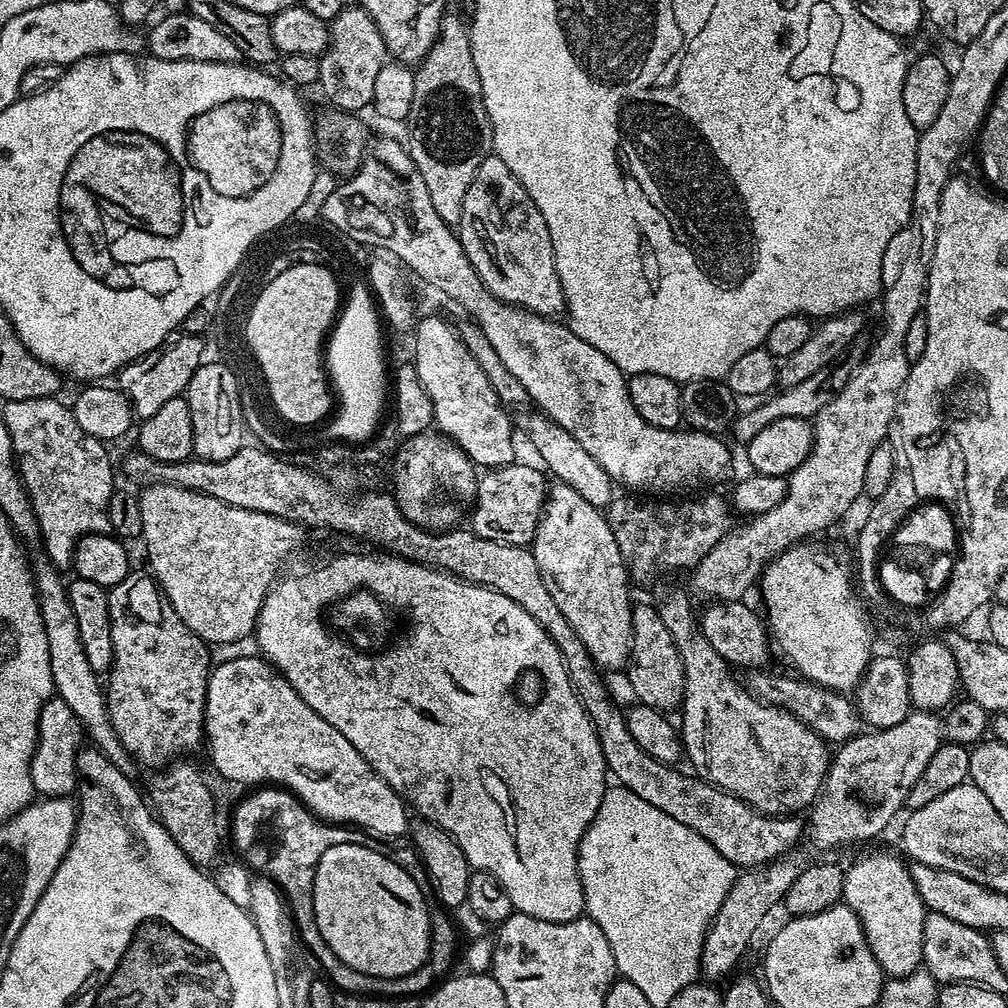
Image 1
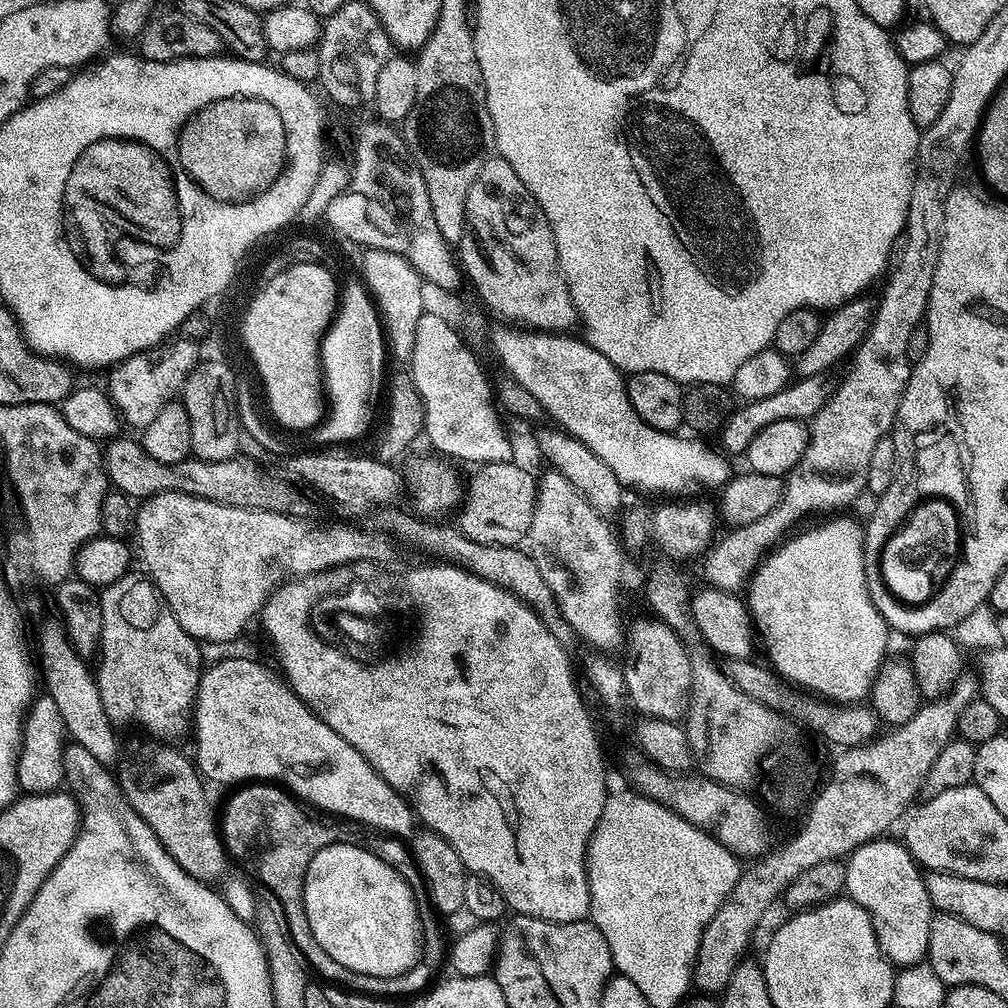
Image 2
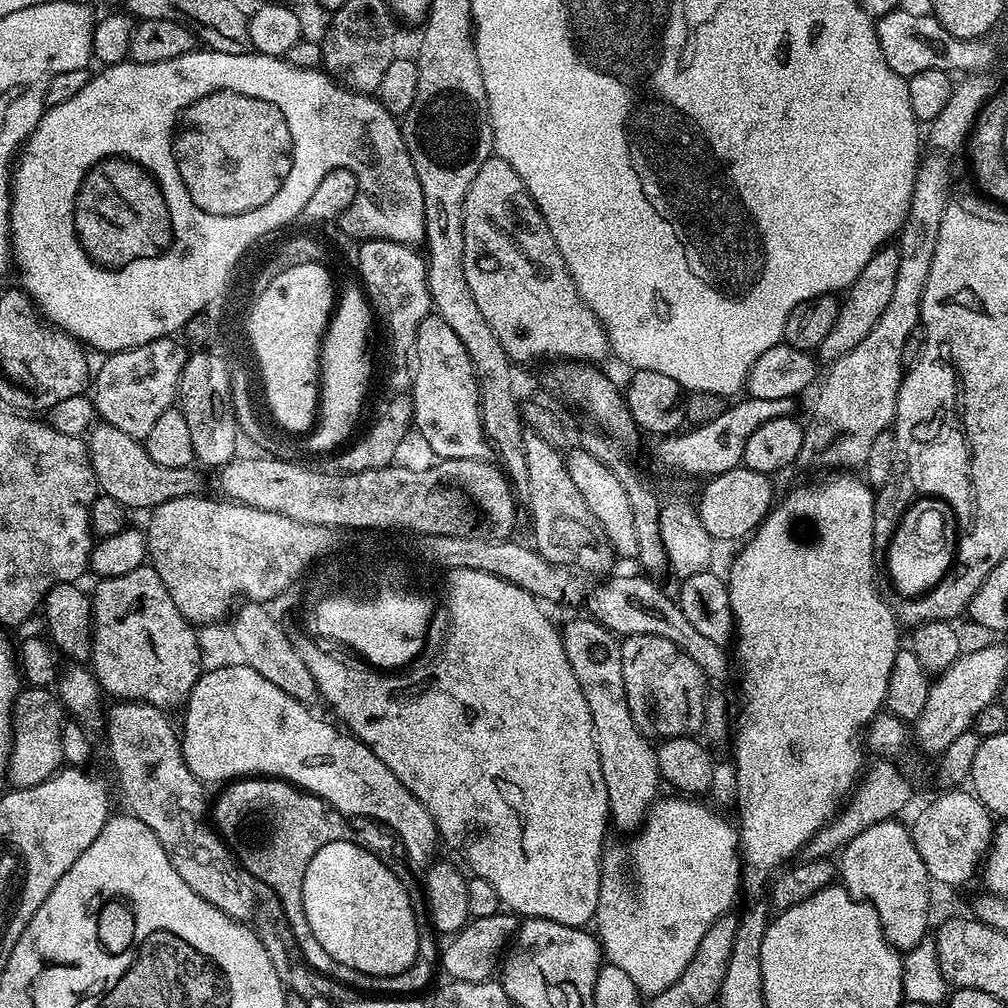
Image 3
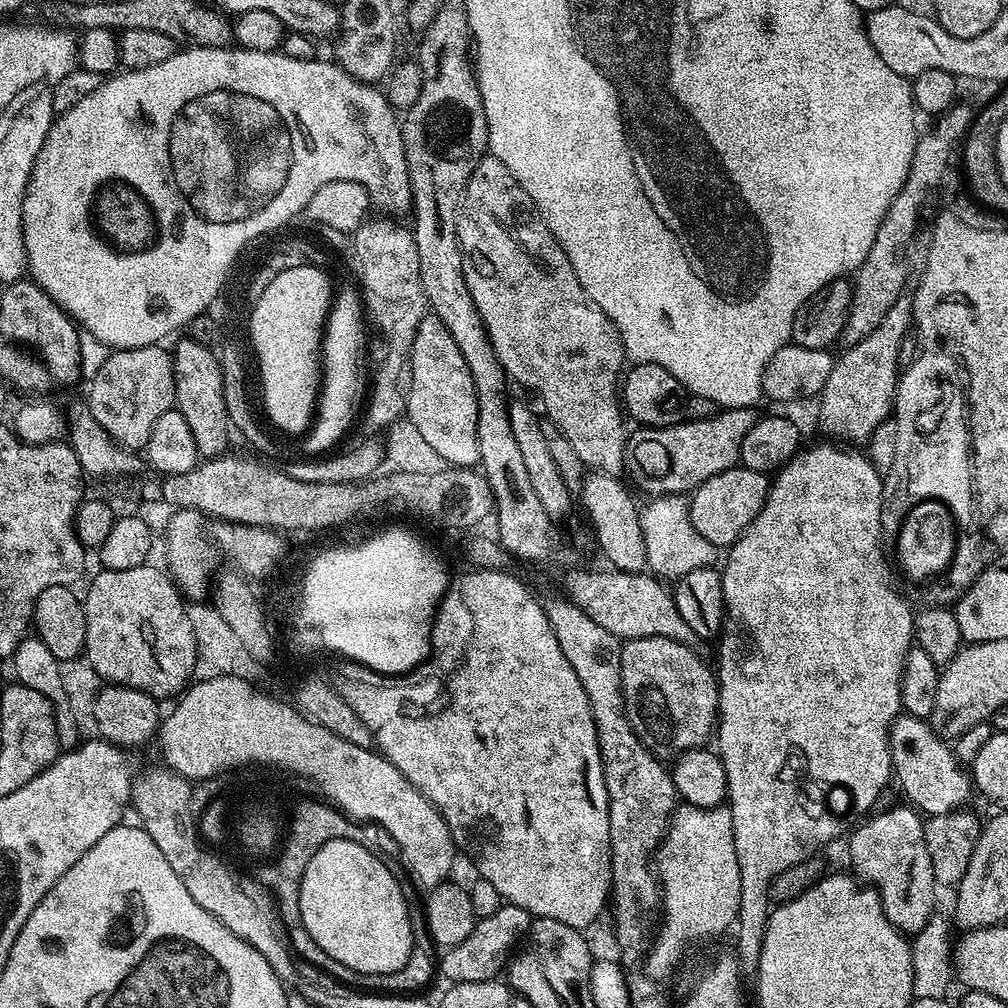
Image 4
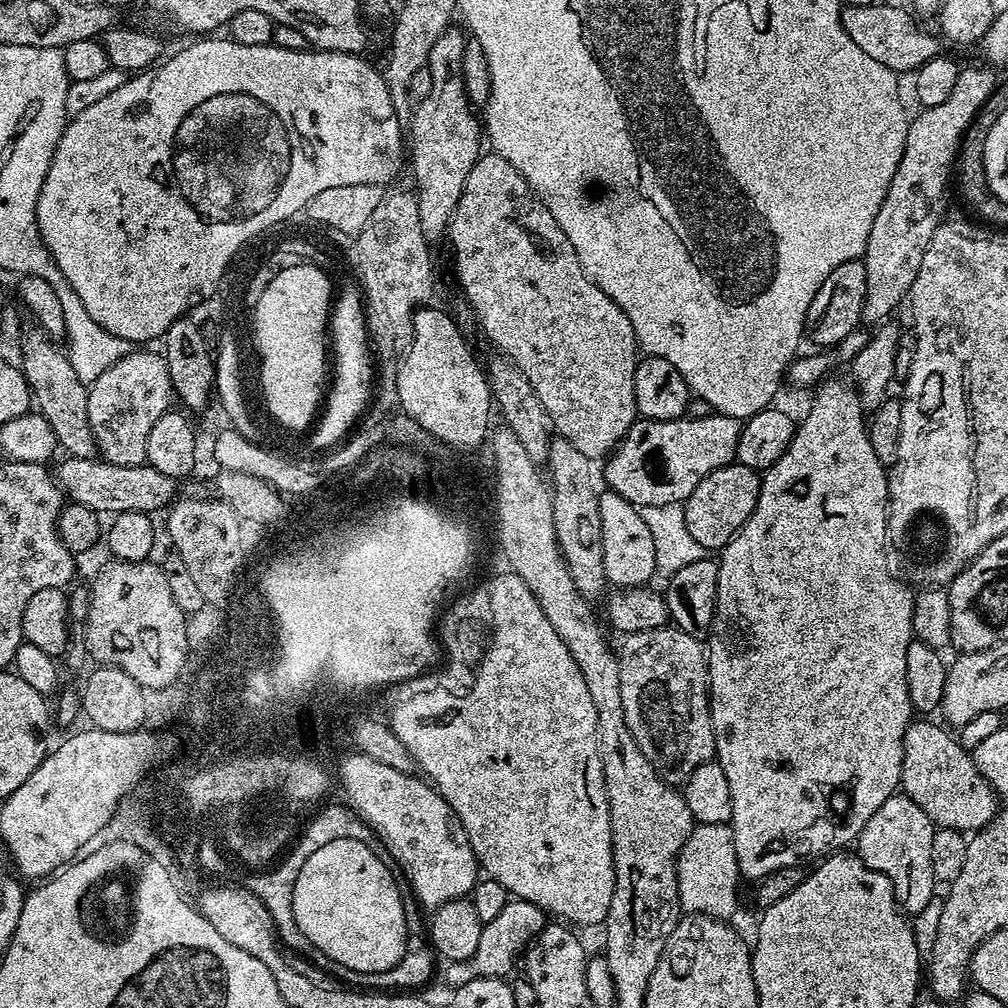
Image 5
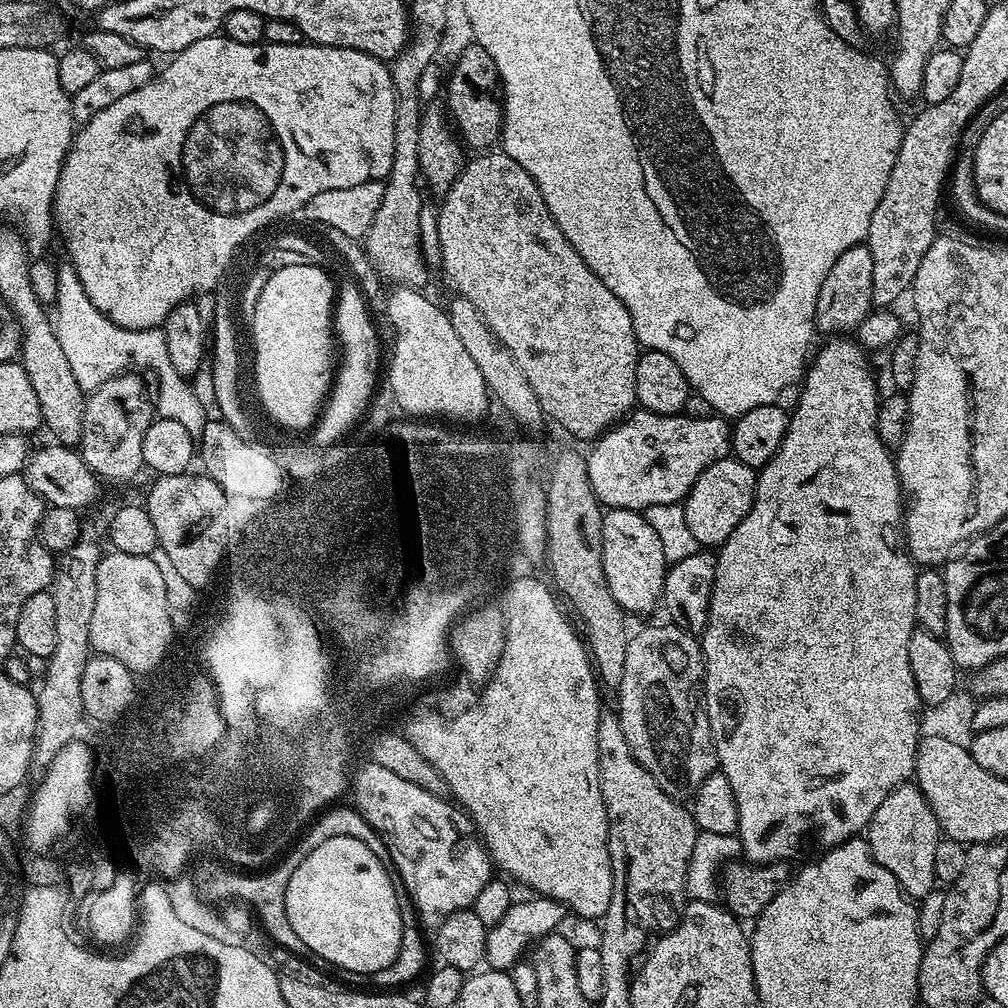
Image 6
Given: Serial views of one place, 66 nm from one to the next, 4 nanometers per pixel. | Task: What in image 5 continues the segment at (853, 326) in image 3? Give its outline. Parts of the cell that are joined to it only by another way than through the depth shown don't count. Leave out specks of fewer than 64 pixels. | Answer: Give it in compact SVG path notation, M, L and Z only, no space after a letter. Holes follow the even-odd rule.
M983 66L984 68L967 68L961 67L958 74L958 82L954 85L953 92L946 97L946 102L942 102L939 106L930 106L929 108L920 108L917 111L917 116L911 117L908 125L908 133L906 134L906 146L902 150L902 158L898 162L898 170L894 170L894 178L890 178L890 186L886 190L886 198L882 198L882 206L878 206L878 214L874 214L874 222L868 225L868 241L866 242L866 250L862 253L862 259L866 266L866 300L864 309L862 310L862 321L868 326L879 326L889 319L888 316L900 303L909 299L912 287L914 286L914 278L918 278L918 270L922 266L922 254L926 254L926 246L930 246L930 238L934 238L934 230L942 223L944 212L944 191L947 190L948 184L950 188L950 177L954 172L956 162L956 154L960 151L960 142L964 138L964 131L972 125L973 118L978 114L978 110L990 98L990 94L996 91L998 76L991 67Z

